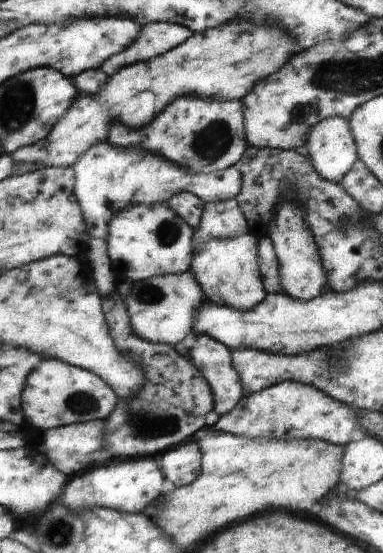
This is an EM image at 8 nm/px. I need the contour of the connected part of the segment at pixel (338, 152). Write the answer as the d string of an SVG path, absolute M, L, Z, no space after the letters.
M326 118L305 138L303 150L324 179L340 183L359 161L359 145L349 119Z

